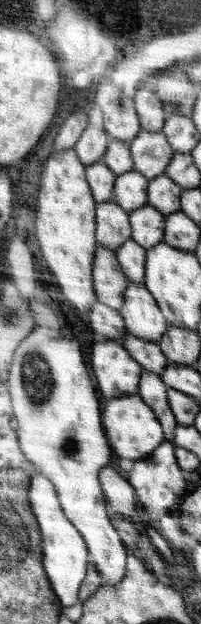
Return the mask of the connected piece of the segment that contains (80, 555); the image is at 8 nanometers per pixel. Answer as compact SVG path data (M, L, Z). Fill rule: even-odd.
M38 471L31 475L30 478L31 482L27 491L27 498L41 531L44 571L61 604L65 607L70 607L79 602L78 592L84 577L86 577L86 559L88 559L89 551L82 534L77 530L77 527L74 527L68 521L68 518L62 511L58 501L58 494L52 483L38 473Z

